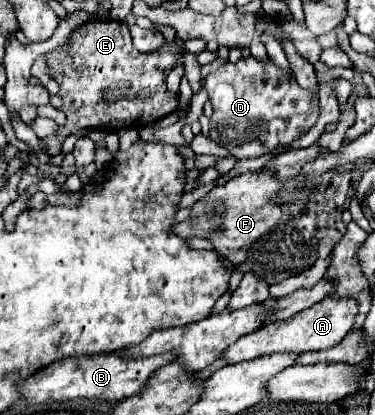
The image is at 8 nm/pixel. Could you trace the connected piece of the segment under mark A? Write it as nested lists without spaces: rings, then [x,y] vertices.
[[[325,298],[319,304],[287,318],[287,320],[277,320],[275,324],[267,324],[251,334],[241,336],[235,344],[231,344],[225,352],[223,358],[231,364],[243,362],[243,360],[253,360],[263,354],[275,354],[275,352],[309,352],[309,350],[325,350],[333,348],[343,340],[353,330],[355,316],[357,316],[357,306],[355,300],[351,298]]]

